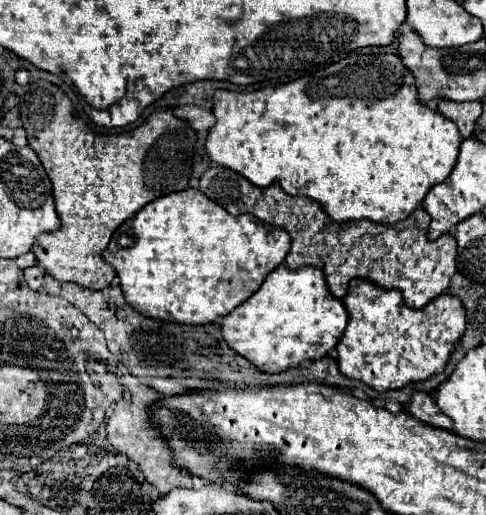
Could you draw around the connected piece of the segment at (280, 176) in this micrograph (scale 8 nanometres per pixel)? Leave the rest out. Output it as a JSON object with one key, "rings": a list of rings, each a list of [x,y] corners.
{"rings":[[[379,55],[379,61],[381,63],[367,63],[367,65],[339,61],[339,63],[333,63],[333,65],[321,69],[321,75],[305,75],[305,77],[299,77],[299,79],[279,85],[279,87],[263,87],[263,89],[247,91],[247,93],[237,93],[237,91],[229,91],[229,89],[215,91],[213,113],[217,117],[217,123],[211,127],[207,143],[205,143],[209,157],[213,161],[217,161],[219,165],[241,173],[257,187],[269,187],[271,183],[277,181],[285,193],[303,195],[303,197],[309,197],[309,199],[321,203],[325,207],[325,211],[329,213],[329,217],[335,217],[335,221],[369,219],[373,223],[397,223],[397,221],[405,219],[423,201],[423,197],[427,195],[427,191],[433,185],[437,185],[449,177],[451,169],[455,167],[455,161],[459,155],[459,145],[461,145],[463,137],[459,135],[459,129],[457,129],[457,125],[453,125],[453,121],[447,121],[439,111],[433,111],[425,103],[419,101],[415,77],[403,65],[399,55]]]}

